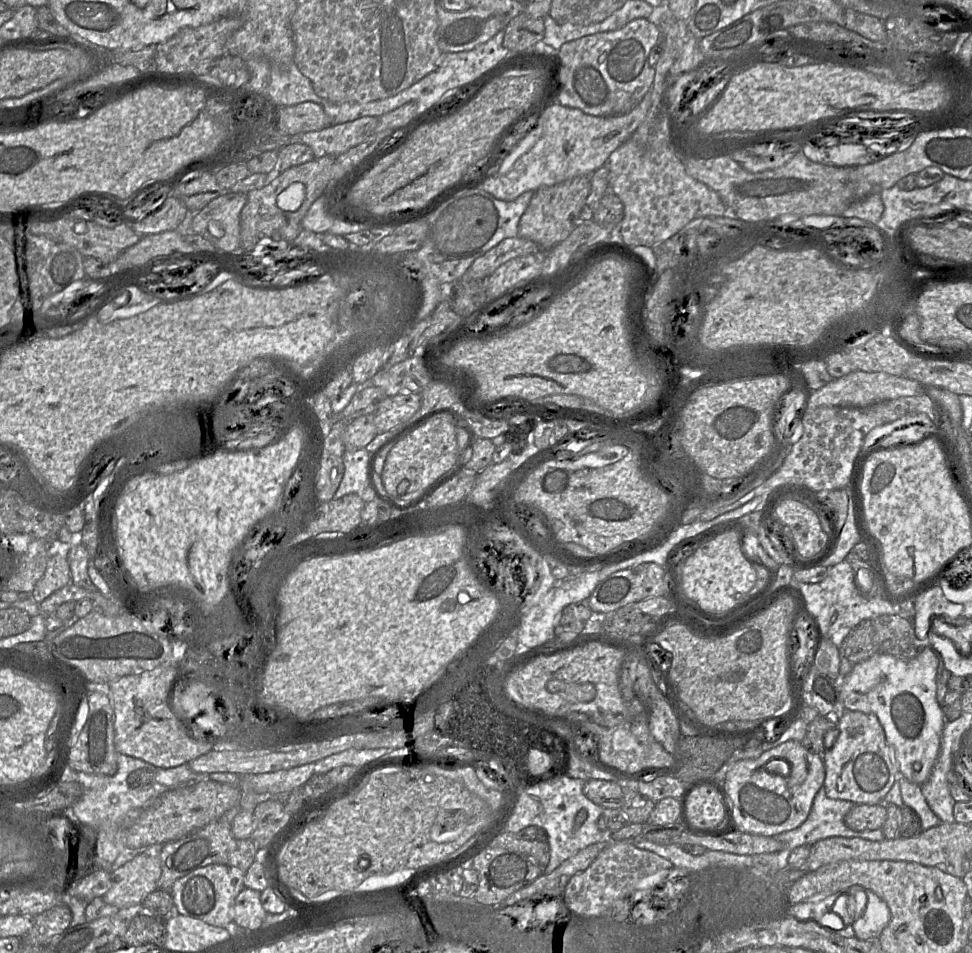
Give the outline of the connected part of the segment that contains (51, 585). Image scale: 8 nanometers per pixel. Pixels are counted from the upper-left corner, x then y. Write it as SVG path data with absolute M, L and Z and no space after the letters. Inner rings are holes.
M49 556L44 570L32 591L32 597L40 603L55 590L71 582L66 557Z

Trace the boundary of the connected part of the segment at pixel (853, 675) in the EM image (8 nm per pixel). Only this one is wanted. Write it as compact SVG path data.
M932 647L924 648L916 657L912 659L900 659L890 654L876 653L869 659L854 665L851 672L847 674L845 677L843 677L843 683L841 687L841 698L847 710L860 711L863 713L873 713L877 716L878 720L880 721L884 729L886 742L891 748L894 760L897 765L897 769L899 770L900 774L904 776L908 781L919 785L926 782L930 777L934 764L939 755L941 734L945 725L945 716L936 698L937 667L938 667L938 659L936 656L936 652L932 649Z

